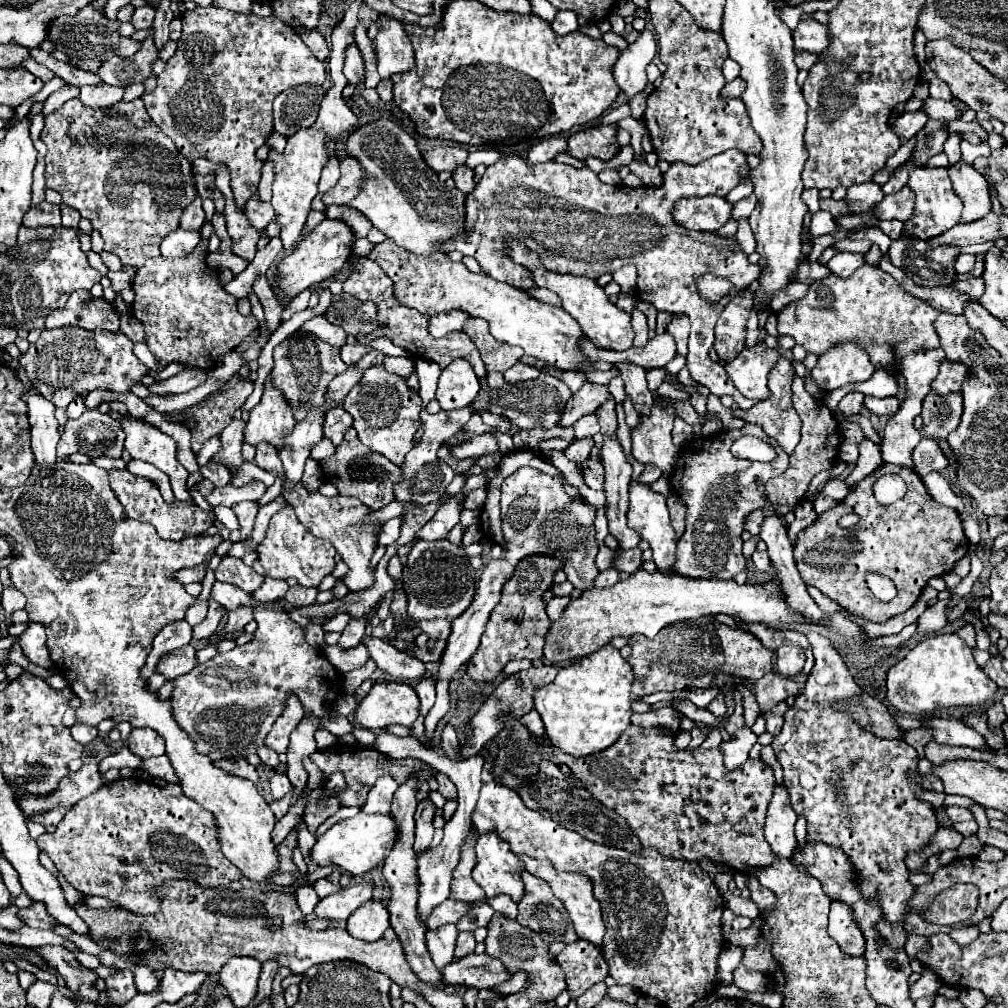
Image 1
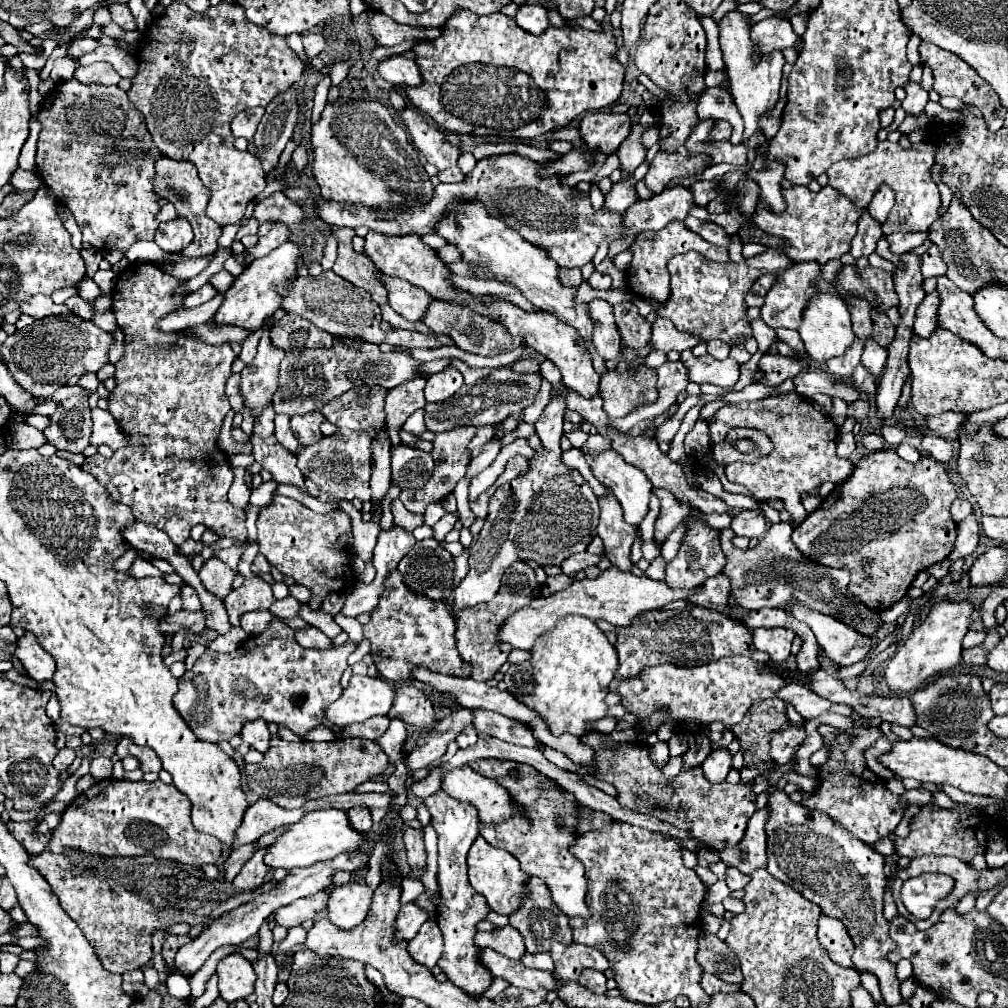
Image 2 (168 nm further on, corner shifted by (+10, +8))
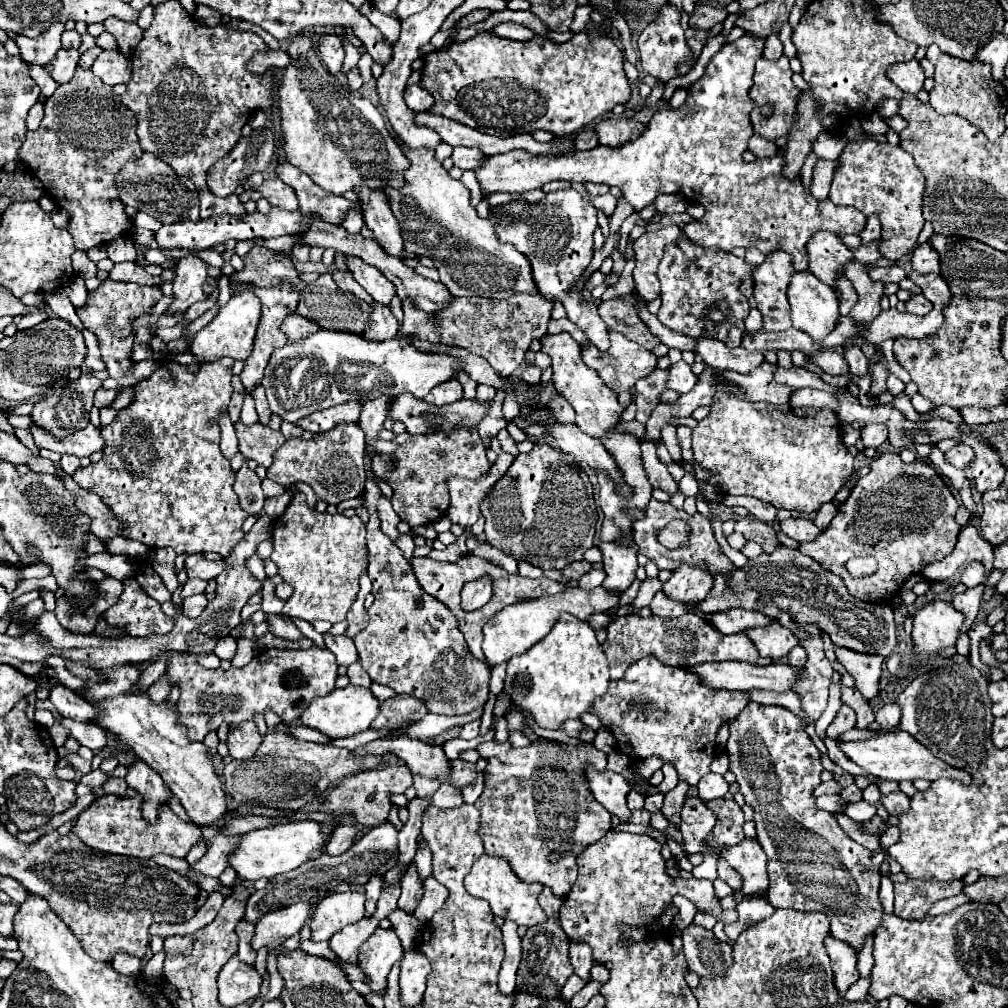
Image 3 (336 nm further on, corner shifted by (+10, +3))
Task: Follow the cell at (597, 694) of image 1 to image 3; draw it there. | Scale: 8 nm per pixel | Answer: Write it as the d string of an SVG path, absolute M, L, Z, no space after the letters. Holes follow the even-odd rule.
M565 614L543 640L509 660L503 692L511 696L515 706L531 712L541 728L561 730L565 720L591 712L595 698L603 696L607 688L609 666L605 652L595 638L595 630L589 622Z

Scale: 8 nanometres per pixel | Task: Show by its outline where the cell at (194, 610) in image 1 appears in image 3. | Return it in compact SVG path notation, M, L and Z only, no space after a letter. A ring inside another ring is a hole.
M189 578L181 590L181 598L189 598L193 594L201 594L205 590L207 582L205 580L199 580L199 578Z

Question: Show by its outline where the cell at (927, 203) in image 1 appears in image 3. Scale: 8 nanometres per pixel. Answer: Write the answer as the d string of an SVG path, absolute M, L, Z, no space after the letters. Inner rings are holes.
M875 140L849 142L841 156L837 158L839 166L833 174L833 184L829 200L837 206L853 206L865 216L873 212L881 218L881 252L885 258L899 260L917 246L919 232L925 224L923 218L923 192L925 176L915 166L913 156L907 154L901 146L879 144Z

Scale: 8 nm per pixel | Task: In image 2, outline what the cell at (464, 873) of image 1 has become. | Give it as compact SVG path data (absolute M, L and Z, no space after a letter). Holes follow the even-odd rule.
M437 791L435 795L427 797L423 803L431 813L431 823L439 837L439 877L437 879L441 887L441 903L435 921L441 929L445 949L437 965L455 987L461 987L461 991L465 991L467 995L477 995L479 999L489 989L493 977L489 975L489 969L485 969L485 965L481 963L479 949L473 941L477 933L477 923L487 917L489 907L485 899L481 899L481 895L477 895L473 887L469 887L469 881L465 879L467 851L473 845L473 841L479 837L477 809L471 803L461 803L457 799L451 799L449 795L445 795L445 791Z

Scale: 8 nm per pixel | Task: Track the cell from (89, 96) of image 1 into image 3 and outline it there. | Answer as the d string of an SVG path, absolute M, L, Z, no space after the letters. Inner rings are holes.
M101 52L91 66L91 72L101 78L105 84L127 84L131 78L131 60L121 56L121 52Z

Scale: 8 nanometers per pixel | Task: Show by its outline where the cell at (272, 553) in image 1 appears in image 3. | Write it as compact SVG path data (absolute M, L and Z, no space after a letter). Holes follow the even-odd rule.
M297 492L291 504L287 506L287 510L275 520L271 542L273 542L271 560L277 564L283 580L293 586L293 596L287 600L283 614L293 618L303 618L307 622L311 620L341 622L357 598L359 576L367 570L365 522L359 516L349 518L345 514L327 514L327 512L309 510L305 502L305 494Z

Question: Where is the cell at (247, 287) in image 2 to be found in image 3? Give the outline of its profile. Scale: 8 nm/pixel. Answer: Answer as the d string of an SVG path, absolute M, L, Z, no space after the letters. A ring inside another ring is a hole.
M245 288L243 292L239 290L219 310L219 314L203 330L195 334L191 352L199 358L199 362L213 362L213 360L219 360L221 356L231 356L233 360L245 360L253 350L253 340L259 326L259 318L261 318L261 302L255 296L255 292L251 288Z

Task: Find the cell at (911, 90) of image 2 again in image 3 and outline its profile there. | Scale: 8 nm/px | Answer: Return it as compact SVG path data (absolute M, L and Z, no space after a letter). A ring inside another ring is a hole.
M911 60L905 64L897 64L893 68L889 68L889 78L907 94L917 96L923 90L923 82L925 82L925 74L923 68Z

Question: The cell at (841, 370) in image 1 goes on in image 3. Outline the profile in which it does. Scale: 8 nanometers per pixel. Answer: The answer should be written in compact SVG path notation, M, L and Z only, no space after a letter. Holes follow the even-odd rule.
M795 272L791 286L787 290L787 296L789 296L789 304L791 304L793 328L805 332L815 342L825 340L835 330L841 314L839 314L839 300L831 286L821 284L821 280L817 280L811 272L801 272L801 274Z

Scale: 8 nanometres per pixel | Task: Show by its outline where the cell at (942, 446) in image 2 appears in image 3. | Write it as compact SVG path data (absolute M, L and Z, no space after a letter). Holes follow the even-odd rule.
M957 444L953 450L945 452L945 460L951 462L955 468L965 468L973 460L973 450L967 444Z

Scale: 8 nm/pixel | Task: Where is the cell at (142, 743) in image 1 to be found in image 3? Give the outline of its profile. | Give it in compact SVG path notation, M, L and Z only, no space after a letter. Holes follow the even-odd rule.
M135 760L133 764L127 766L125 780L131 788L135 788L145 798L145 804L143 804L145 818L149 822L157 820L157 808L163 802L167 802L171 796L165 780L153 768L149 768L143 760Z

